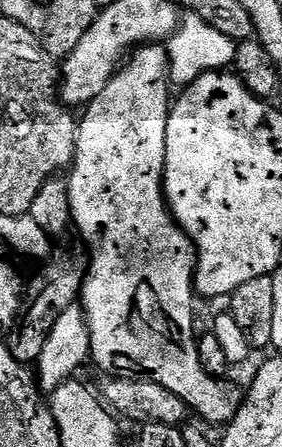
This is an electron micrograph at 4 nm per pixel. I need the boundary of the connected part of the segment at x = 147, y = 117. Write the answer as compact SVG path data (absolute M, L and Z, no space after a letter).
M149 43L143 44L127 58L126 64L113 75L106 85L106 89L100 95L89 102L83 110L84 118L81 116L78 121L78 132L76 135L76 160L71 166L70 174L67 178L69 189L69 203L72 208L72 222L75 232L78 231L88 240L88 245L92 248L90 252L90 264L88 276L84 279L84 292L82 294L82 308L84 317L88 320L88 330L90 331L90 347L92 348L90 357L104 375L127 375L133 379L147 379L166 387L166 391L174 391L185 401L189 410L201 417L201 422L209 421L212 425L227 426L228 422L234 419L234 415L240 410L242 400L242 389L236 385L231 385L231 380L221 379L210 375L206 367L198 359L198 332L192 326L192 297L194 298L194 266L198 261L198 250L192 244L192 240L185 234L184 230L176 224L172 218L172 211L168 207L168 202L164 199L164 168L166 167L166 123L168 122L168 110L170 108L170 97L168 101L169 63L168 50L163 44Z

